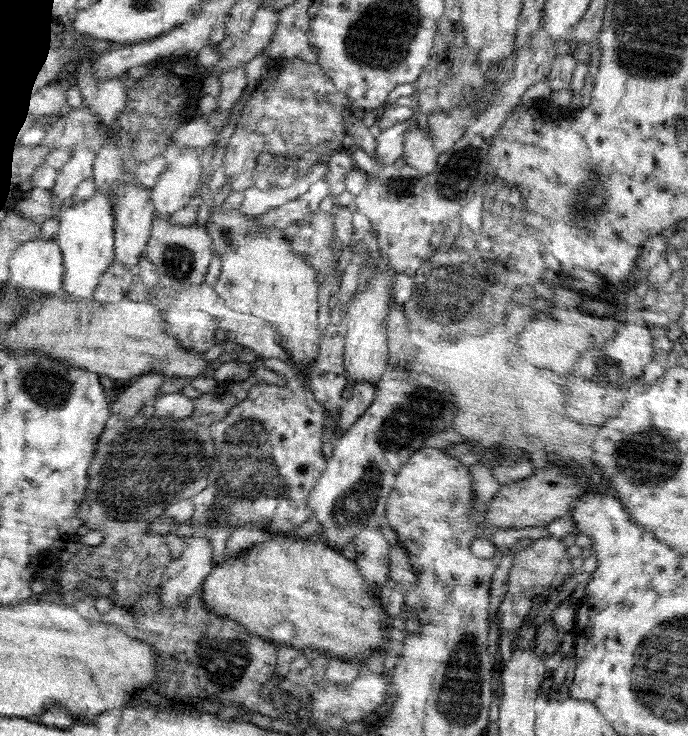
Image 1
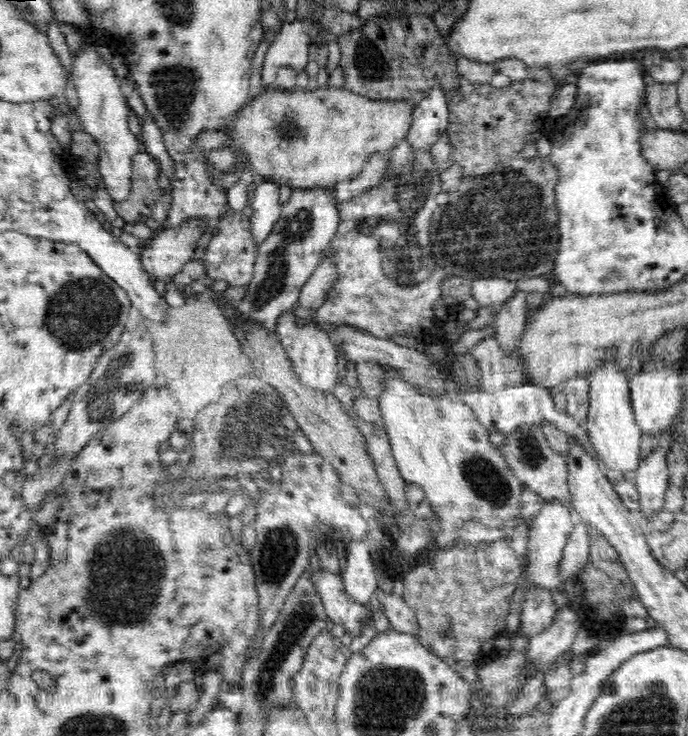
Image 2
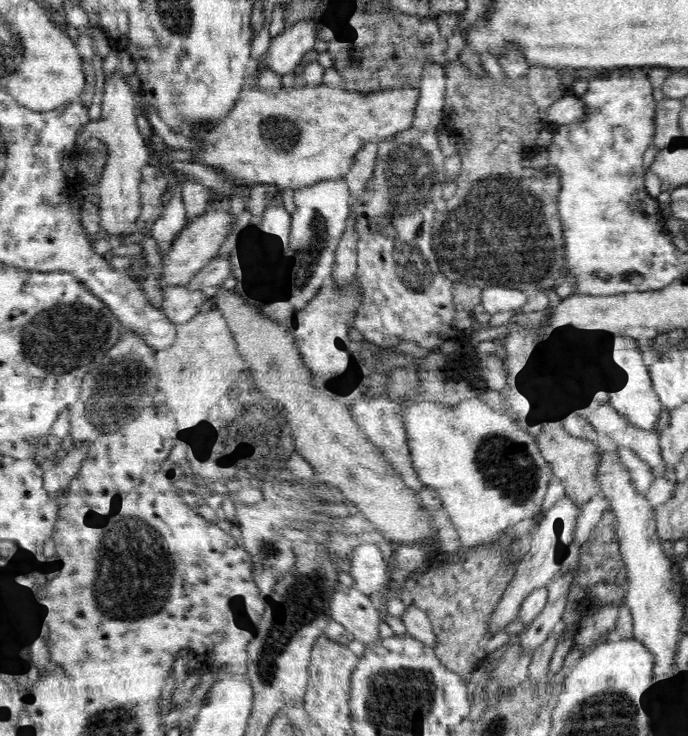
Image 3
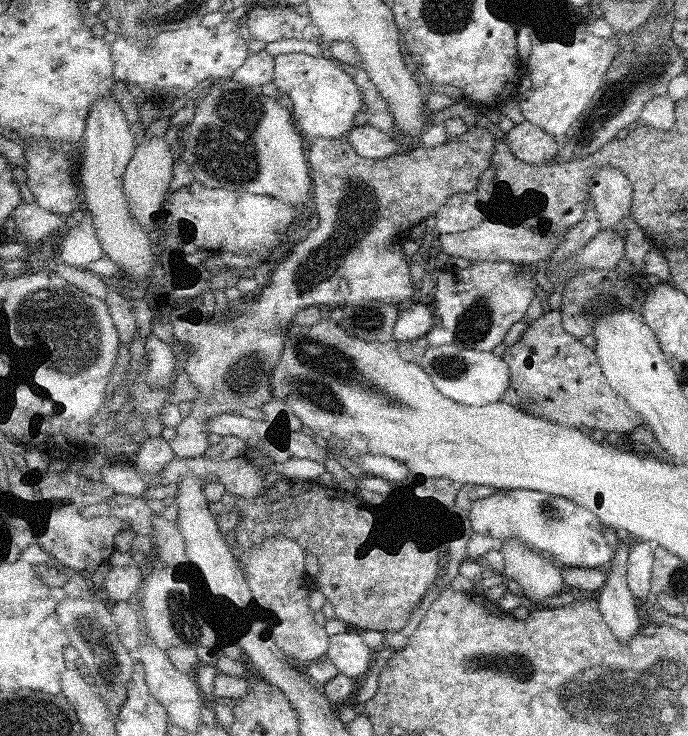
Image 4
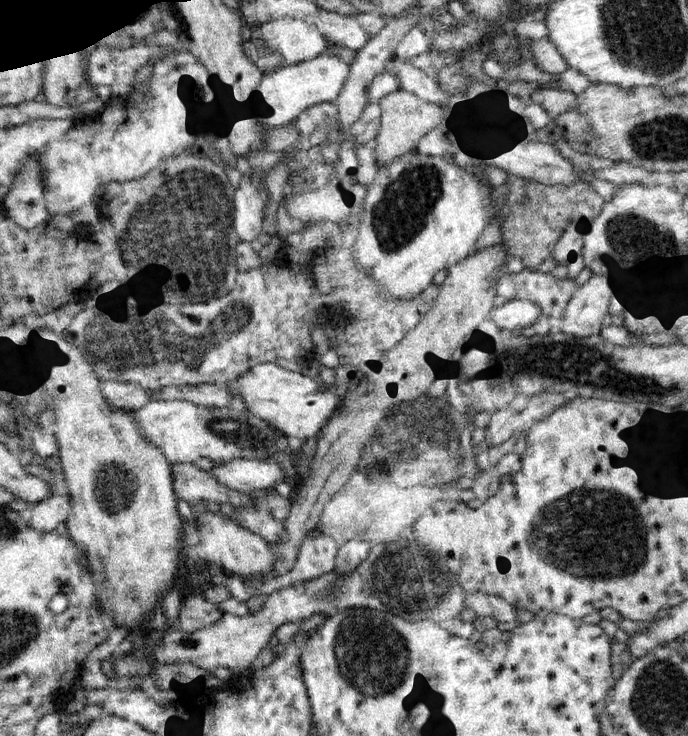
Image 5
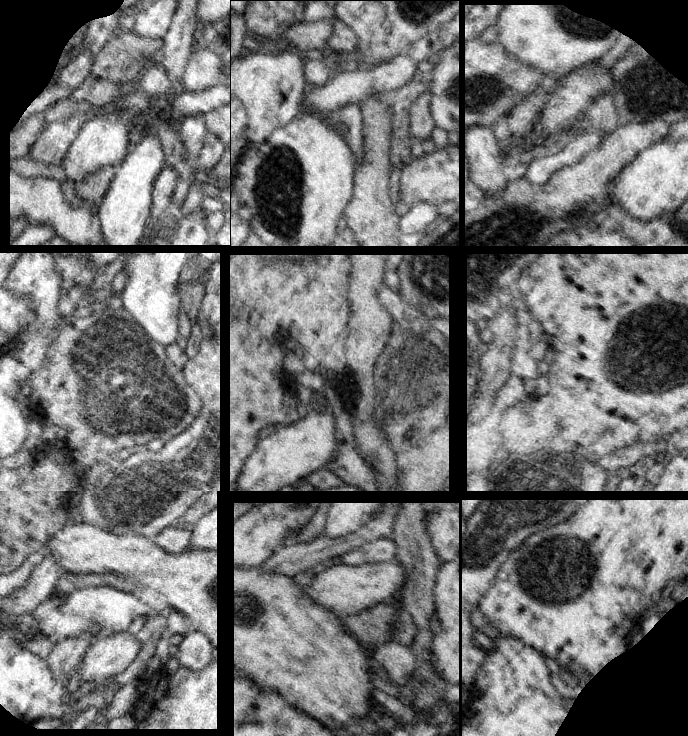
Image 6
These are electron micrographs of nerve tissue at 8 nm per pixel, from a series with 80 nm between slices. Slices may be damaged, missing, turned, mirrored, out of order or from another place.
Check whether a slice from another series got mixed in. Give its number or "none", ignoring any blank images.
4

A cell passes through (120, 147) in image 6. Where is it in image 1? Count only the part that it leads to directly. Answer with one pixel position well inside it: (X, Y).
(38, 263)

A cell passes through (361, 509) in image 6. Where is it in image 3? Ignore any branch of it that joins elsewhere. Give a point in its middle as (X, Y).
(276, 221)

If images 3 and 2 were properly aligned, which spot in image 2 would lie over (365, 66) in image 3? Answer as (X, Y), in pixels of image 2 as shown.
(375, 63)

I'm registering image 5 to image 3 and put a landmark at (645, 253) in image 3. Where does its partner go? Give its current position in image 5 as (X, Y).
(169, 86)

